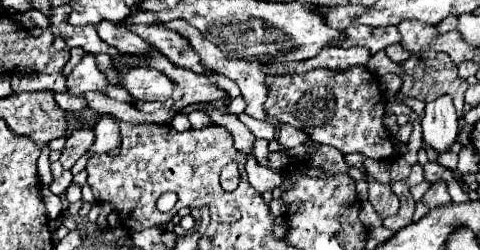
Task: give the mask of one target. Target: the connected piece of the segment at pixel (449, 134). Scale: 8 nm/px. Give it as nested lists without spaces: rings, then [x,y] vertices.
[[[439,96],[433,102],[425,104],[423,116],[423,140],[435,152],[447,152],[457,142],[457,112],[451,96]]]

